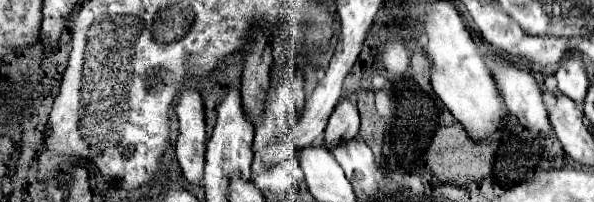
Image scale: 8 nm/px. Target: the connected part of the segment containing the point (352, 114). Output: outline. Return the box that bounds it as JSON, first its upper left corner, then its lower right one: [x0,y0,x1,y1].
[325,97,359,147]

